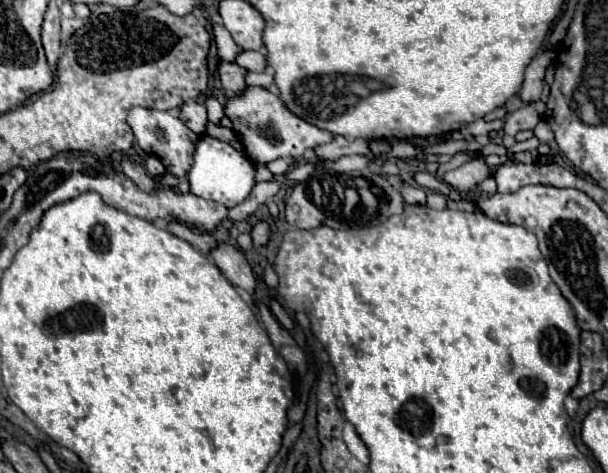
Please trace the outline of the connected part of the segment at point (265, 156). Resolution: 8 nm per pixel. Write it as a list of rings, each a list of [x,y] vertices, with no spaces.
[[[247,87],[243,89],[243,93],[239,93],[239,97],[229,97],[225,101],[225,115],[231,119],[233,131],[243,143],[245,153],[257,163],[269,163],[279,157],[297,159],[303,155],[303,151],[333,139],[331,133],[295,117],[291,111],[287,111],[277,95],[269,93],[263,87]]]

